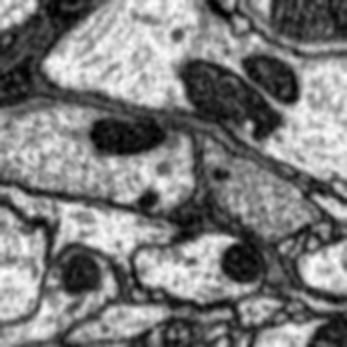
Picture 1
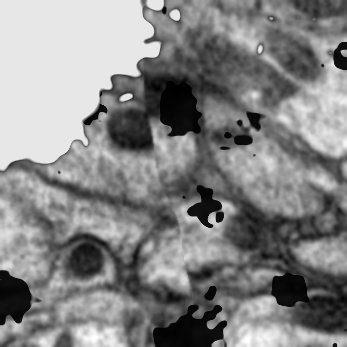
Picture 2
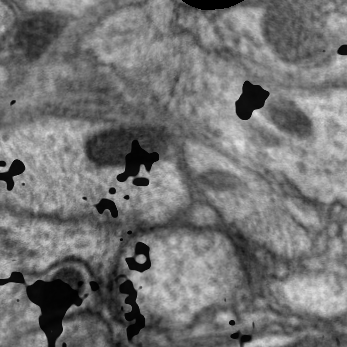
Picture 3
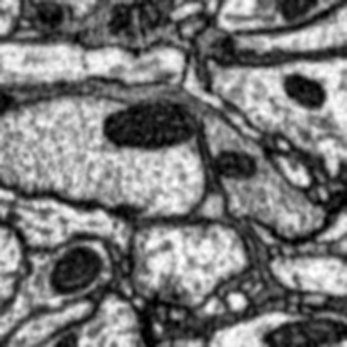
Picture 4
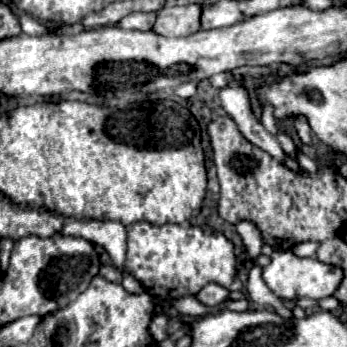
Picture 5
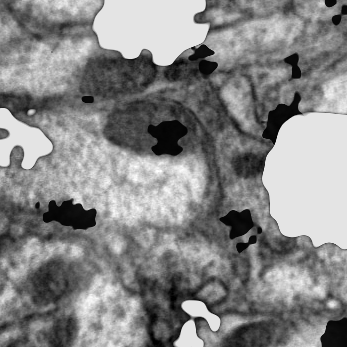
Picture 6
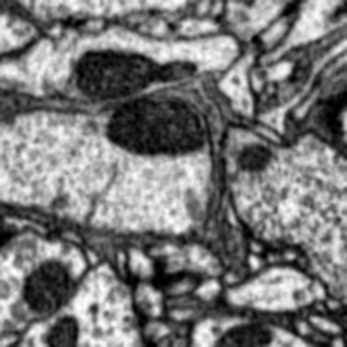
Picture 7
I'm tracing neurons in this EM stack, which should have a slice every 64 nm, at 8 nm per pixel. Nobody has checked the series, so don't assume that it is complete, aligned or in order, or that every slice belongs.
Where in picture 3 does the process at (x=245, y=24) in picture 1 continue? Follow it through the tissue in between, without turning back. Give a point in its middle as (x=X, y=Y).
(x=205, y=30)

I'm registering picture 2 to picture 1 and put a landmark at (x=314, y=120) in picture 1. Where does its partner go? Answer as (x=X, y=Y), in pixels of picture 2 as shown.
(x=330, y=85)

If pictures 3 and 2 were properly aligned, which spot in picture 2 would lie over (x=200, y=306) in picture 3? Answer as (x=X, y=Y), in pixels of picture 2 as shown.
(x=208, y=261)

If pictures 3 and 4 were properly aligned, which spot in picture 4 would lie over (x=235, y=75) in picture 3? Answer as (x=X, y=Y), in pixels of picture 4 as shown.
(x=248, y=52)

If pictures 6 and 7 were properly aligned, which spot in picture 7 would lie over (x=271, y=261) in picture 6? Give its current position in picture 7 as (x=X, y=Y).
(x=269, y=260)

